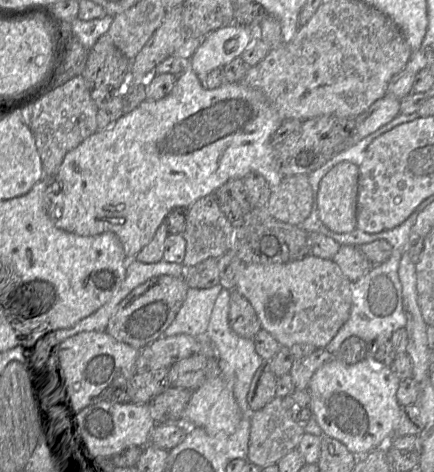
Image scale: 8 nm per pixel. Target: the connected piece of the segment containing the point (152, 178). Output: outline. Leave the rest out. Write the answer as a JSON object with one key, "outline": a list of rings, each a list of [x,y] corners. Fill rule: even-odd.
{"outline":[[[189,59],[184,61],[184,71],[177,76],[177,81],[167,96],[157,101],[144,100],[133,111],[123,114],[109,127],[98,130],[65,155],[54,177],[54,186],[50,186],[49,183],[48,215],[57,228],[76,235],[95,236],[105,232],[114,233],[120,240],[127,259],[135,259],[135,256],[142,248],[152,240],[158,227],[165,223],[165,218],[171,210],[178,207],[189,208],[201,197],[213,194],[228,180],[243,179],[251,172],[258,172],[266,179],[271,191],[277,187],[284,177],[275,165],[274,147],[271,145],[270,140],[282,122],[283,120],[265,96],[242,81],[223,83],[216,89],[205,89],[201,85],[197,74],[191,68]]]}

